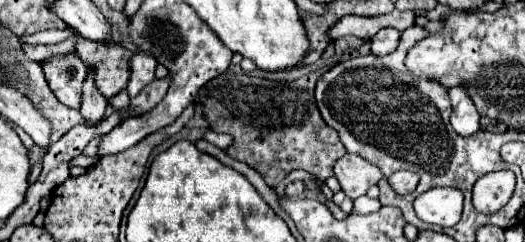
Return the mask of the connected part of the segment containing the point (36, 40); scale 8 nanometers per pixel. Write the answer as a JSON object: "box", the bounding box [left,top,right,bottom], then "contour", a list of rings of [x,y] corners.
{"box":[20,28,74,44],"contour":[[[66,28],[64,30],[46,30],[46,32],[40,32],[40,34],[30,34],[30,36],[24,36],[20,38],[22,44],[48,44],[48,42],[60,42],[66,38],[74,35],[74,29]]]}

